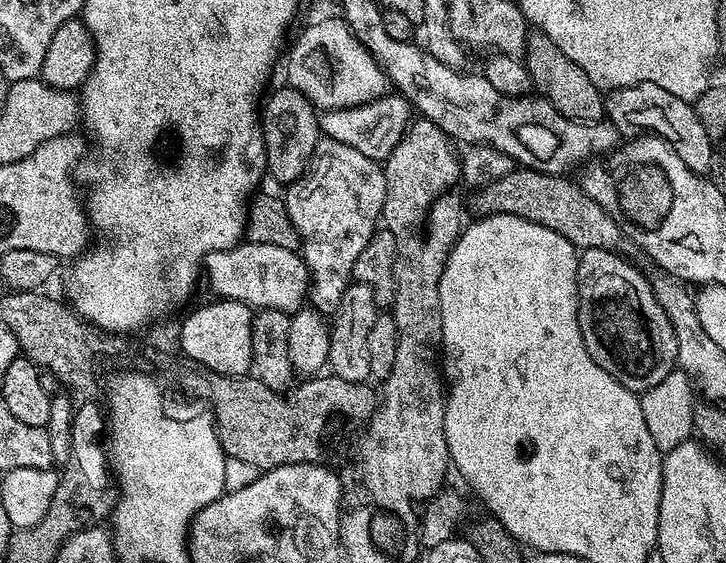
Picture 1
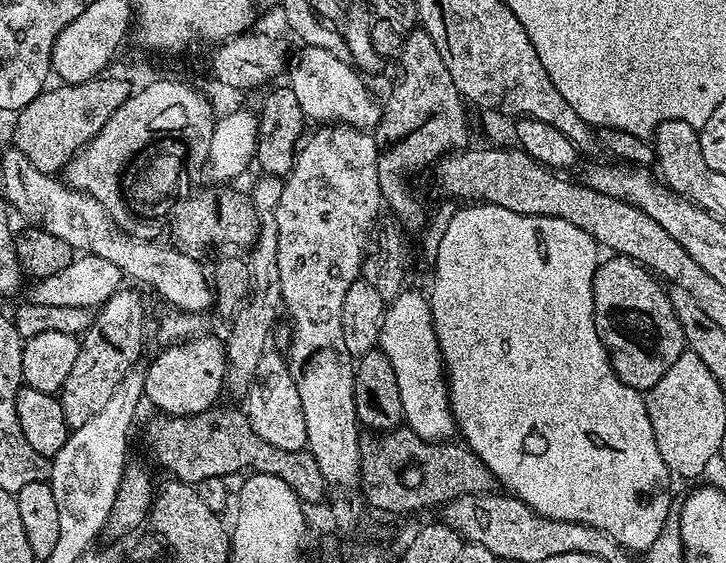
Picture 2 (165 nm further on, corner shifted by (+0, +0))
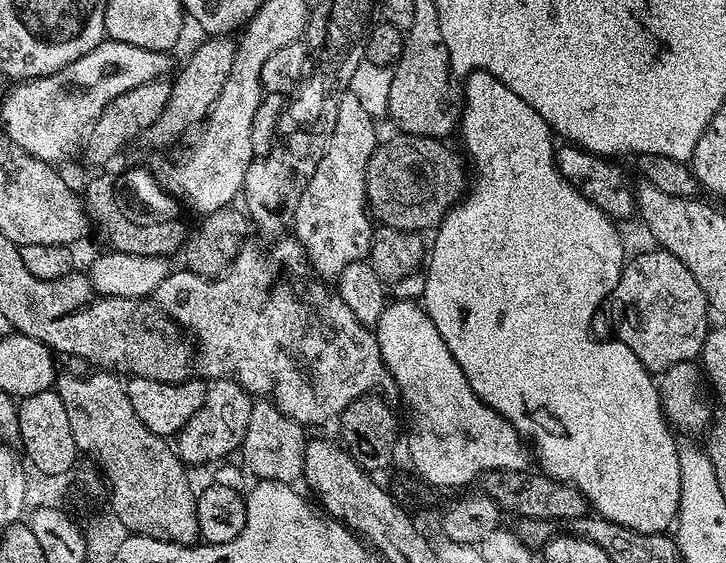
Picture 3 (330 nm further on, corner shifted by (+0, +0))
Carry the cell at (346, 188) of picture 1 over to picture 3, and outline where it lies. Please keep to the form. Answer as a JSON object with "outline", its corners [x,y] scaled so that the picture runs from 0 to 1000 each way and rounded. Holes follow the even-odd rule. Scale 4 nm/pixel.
{"outline":[[[482,160],[475,163],[466,181],[466,217],[455,259],[449,259],[438,302],[433,302],[408,361],[405,419],[417,437],[428,481],[437,492],[466,494],[482,465],[493,465],[511,449],[515,391],[507,373],[504,316],[507,290],[521,261],[518,220],[490,169]]]}

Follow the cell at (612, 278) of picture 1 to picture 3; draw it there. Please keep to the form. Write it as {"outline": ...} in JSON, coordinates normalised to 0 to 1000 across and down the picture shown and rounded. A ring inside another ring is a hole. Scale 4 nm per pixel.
{"outline":[[[913,444],[887,448],[861,467],[857,487],[851,494],[851,508],[843,519],[840,542],[848,560],[847,595],[858,611],[868,615],[873,629],[879,629],[879,643],[890,650],[899,664],[913,664],[920,654],[934,645],[957,641],[970,620],[970,604],[975,599],[978,574],[978,542],[972,522],[967,522],[967,508],[956,501],[956,487],[928,451]]]}

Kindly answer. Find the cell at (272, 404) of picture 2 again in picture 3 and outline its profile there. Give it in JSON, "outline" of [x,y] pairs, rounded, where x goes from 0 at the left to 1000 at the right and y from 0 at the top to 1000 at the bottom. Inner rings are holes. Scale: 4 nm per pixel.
{"outline":[[[358,707],[344,728],[344,757],[339,757],[339,778],[333,790],[335,822],[354,854],[382,853],[390,860],[412,854],[419,842],[420,755],[388,735],[386,723],[373,709]]]}

